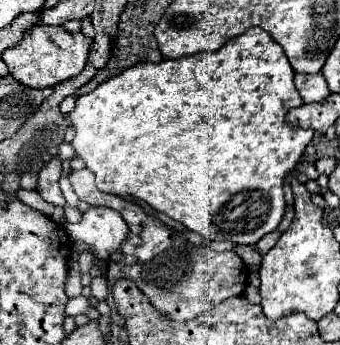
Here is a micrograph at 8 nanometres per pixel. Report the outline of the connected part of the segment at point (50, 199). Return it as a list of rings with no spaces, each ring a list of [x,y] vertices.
[[[55,157],[55,161],[49,161],[43,167],[43,171],[39,173],[37,191],[47,203],[65,207],[65,199],[63,199],[61,189],[59,189],[59,177],[61,177],[61,159]]]

